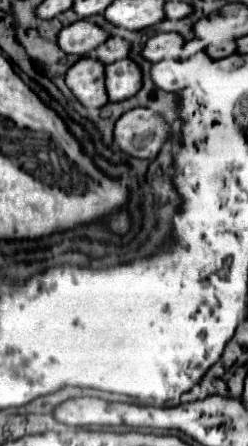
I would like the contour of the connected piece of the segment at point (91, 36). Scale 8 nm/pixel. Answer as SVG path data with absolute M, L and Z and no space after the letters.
M76 21L68 27L64 27L58 37L56 37L56 45L70 55L82 55L92 51L94 47L98 47L100 43L104 43L108 39L108 33L102 31L100 27L96 27L94 23L88 21Z

